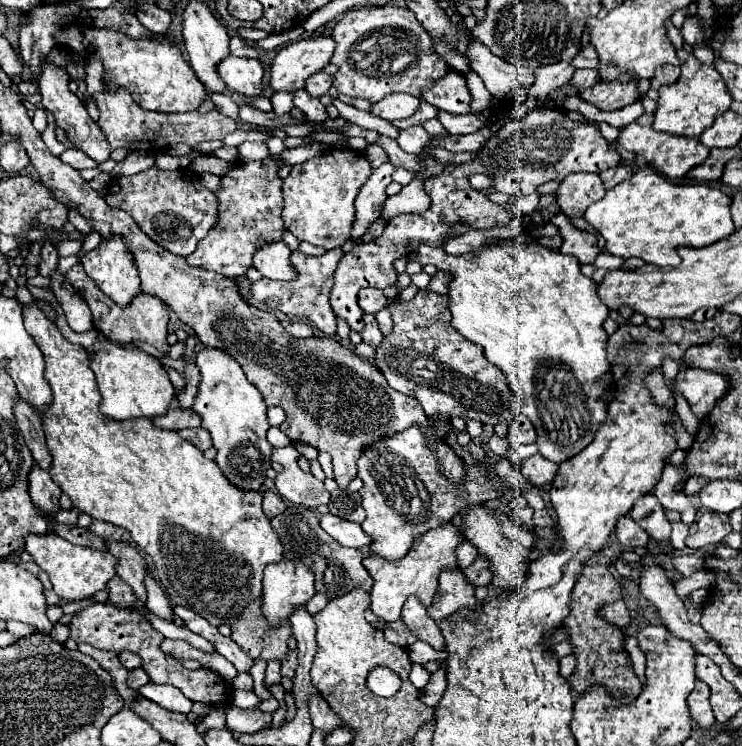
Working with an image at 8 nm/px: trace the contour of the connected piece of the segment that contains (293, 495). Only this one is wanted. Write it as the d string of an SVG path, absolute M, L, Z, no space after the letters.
M293 445L275 449L271 461L277 461L283 466L283 471L274 479L275 487L283 499L315 509L330 499L330 493L325 489L323 481L316 479L311 473L305 473L297 465L299 451Z

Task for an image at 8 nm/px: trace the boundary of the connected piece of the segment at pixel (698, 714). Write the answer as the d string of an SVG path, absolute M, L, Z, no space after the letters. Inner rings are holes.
M701 681L695 683L695 689L689 693L687 703L689 703L691 715L699 723L699 727L707 729L715 723L715 715L709 705L709 687L705 683L701 683Z

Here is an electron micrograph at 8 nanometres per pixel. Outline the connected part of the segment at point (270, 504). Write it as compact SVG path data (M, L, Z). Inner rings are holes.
M265 491L263 493L263 511L271 519L273 515L279 515L281 511L285 511L285 501L275 491Z

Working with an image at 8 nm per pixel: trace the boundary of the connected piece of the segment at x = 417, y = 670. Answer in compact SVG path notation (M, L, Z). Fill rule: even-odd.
M413 665L411 673L409 673L409 679L411 679L411 683L413 683L417 689L423 689L423 687L427 685L429 677L431 677L431 673L429 673L423 665Z

